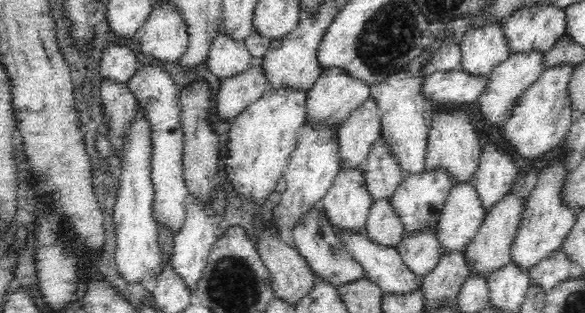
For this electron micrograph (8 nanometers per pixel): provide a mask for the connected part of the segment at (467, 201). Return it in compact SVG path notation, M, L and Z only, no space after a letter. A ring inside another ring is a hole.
M474 178L454 182L440 211L435 227L441 241L441 254L465 248L486 213Z

